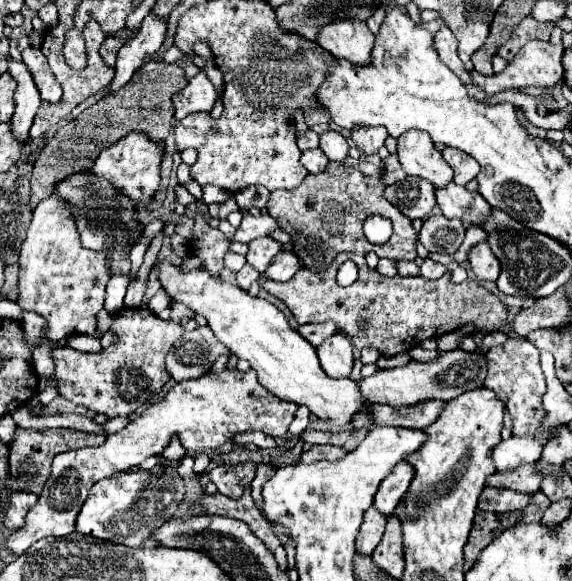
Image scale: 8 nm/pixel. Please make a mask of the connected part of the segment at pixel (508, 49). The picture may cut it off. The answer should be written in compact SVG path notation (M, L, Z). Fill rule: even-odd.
M524 17L520 21L520 25L514 29L512 37L498 49L498 55L506 61L512 61L512 57L532 39L540 39L540 41L548 41L550 39L550 31L552 31L552 23L538 23L532 17Z

